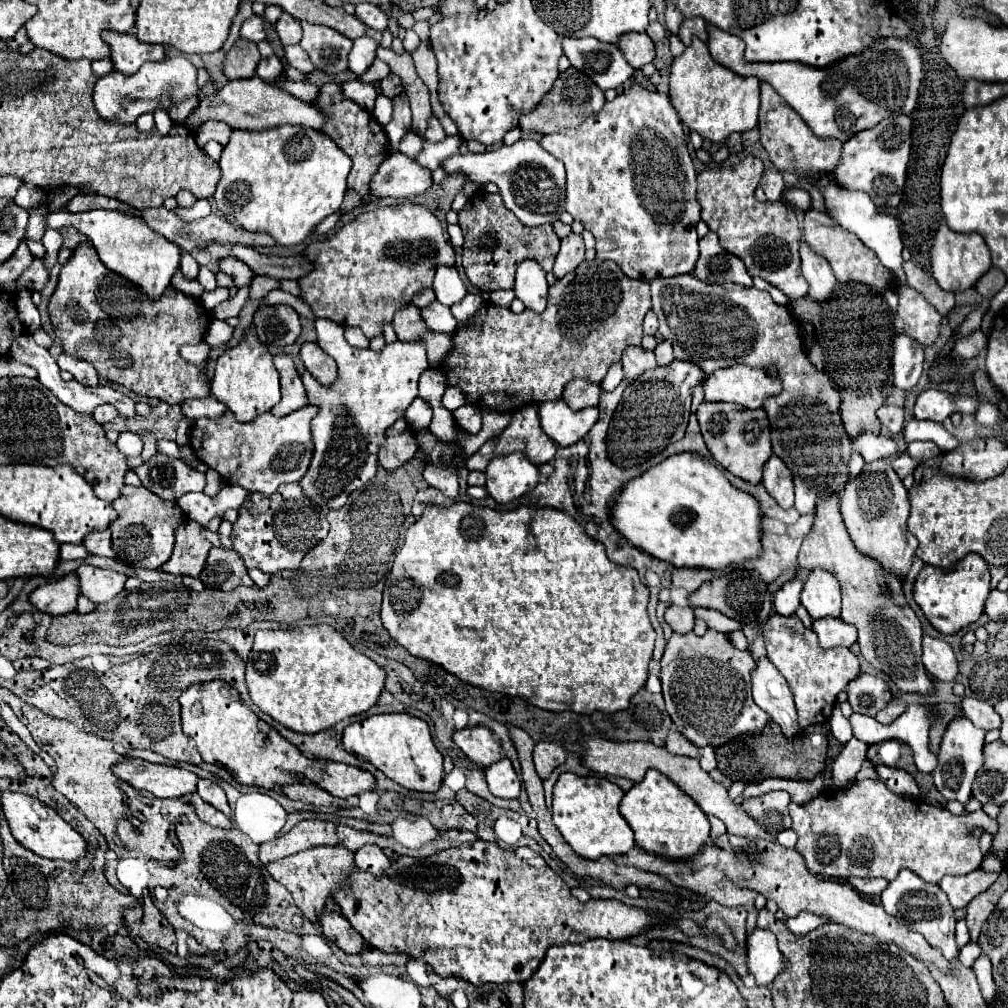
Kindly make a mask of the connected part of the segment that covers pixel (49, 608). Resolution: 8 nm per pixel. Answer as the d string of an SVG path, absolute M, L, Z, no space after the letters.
M69 573L57 581L37 587L29 595L29 601L41 613L67 615L69 611L75 611L77 597L79 597L79 583L75 573Z

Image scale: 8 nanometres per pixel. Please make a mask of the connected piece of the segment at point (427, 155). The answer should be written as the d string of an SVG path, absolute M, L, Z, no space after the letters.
M451 135L447 137L445 141L439 141L439 143L429 143L425 141L425 147L423 151L415 157L423 167L427 169L437 169L445 159L453 157L459 153L459 145L463 143L463 139L459 135Z

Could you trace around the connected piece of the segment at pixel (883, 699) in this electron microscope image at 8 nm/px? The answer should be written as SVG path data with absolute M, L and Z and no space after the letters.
M859 673L847 683L847 695L853 711L875 717L891 701L891 691L883 677Z

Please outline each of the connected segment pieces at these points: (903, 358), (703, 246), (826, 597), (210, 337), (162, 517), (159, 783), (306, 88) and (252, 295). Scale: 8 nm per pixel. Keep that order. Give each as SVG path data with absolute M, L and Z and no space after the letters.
M897 335L893 341L893 383L909 391L917 385L923 371L925 347L907 335Z
M713 231L699 239L699 249L701 255L693 269L693 277L705 283L741 283L745 287L753 285L743 261L725 251Z
M823 569L811 571L801 591L801 605L813 619L839 617L841 589L837 585L837 579Z
M213 321L207 329L207 335L205 335L205 341L211 345L211 347L217 347L217 345L223 345L231 339L233 335L233 327L229 327L225 321Z
M125 485L121 497L113 501L113 509L119 513L119 517L109 525L115 557L133 569L159 569L171 557L175 529L185 521L177 501L163 501L145 487Z
M125 757L111 769L119 779L127 781L135 789L151 791L155 797L181 797L193 793L199 777L187 769L171 765L155 765L141 759Z
M277 81L275 83L277 87L281 87L281 89L285 89L287 93L291 93L293 97L297 97L297 99L301 99L301 101L311 101L317 93L319 93L319 87L315 87L315 85L307 85L307 83L295 83L295 81Z
M255 277L251 287L249 287L249 299L261 299L263 293L269 293L271 289L279 287L279 281L277 279L271 279L271 277Z

